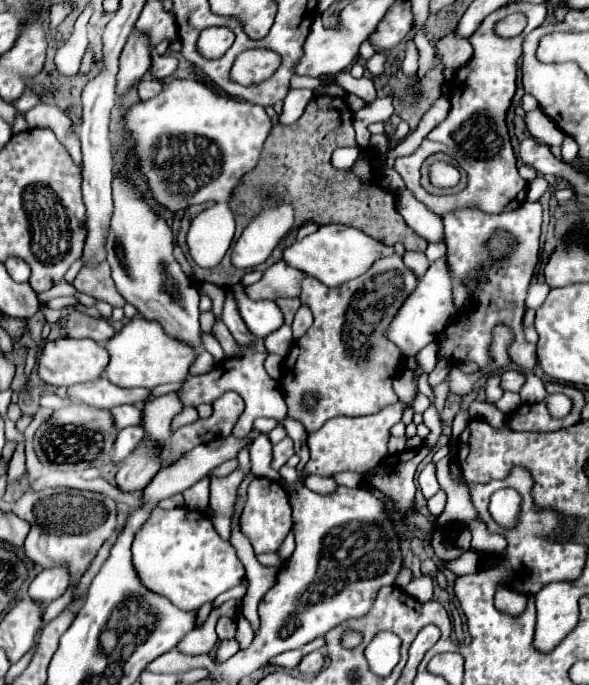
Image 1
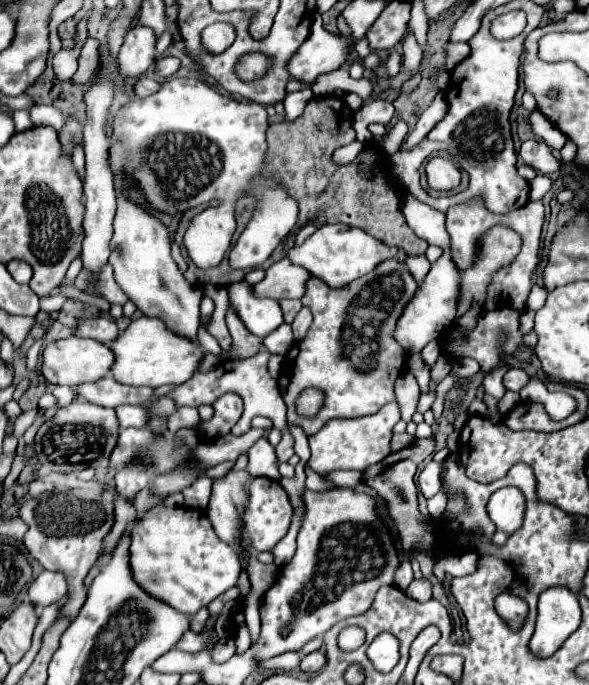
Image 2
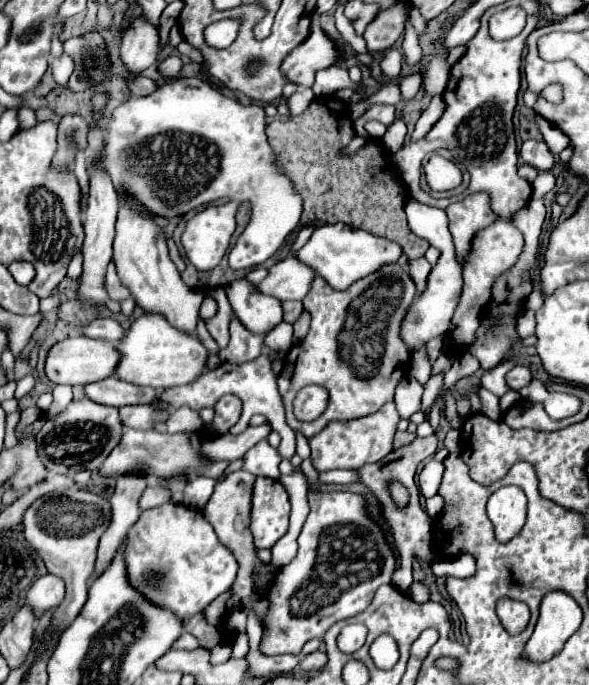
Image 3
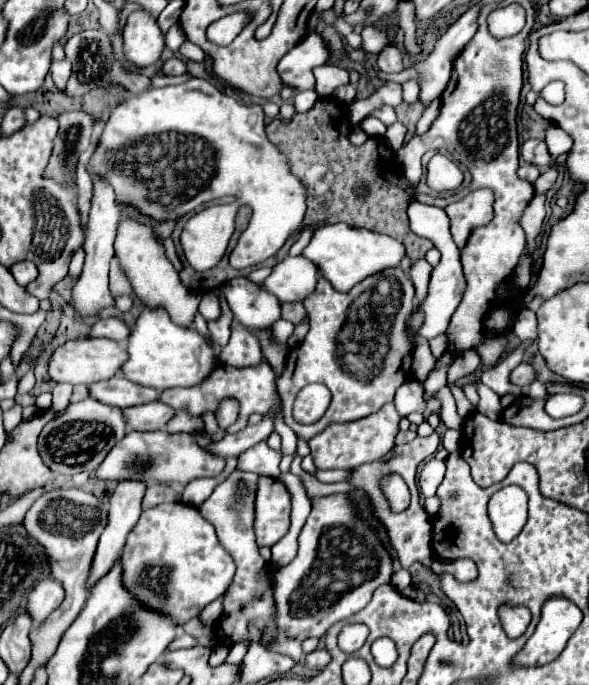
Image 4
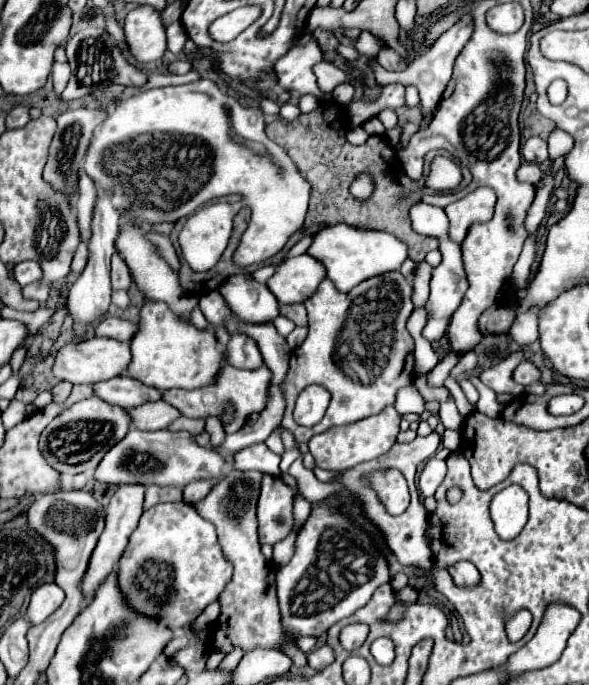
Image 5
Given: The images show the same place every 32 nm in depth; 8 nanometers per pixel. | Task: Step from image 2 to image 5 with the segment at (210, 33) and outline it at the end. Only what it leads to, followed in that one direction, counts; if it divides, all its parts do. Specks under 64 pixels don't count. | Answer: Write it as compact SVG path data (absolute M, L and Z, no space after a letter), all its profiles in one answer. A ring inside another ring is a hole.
M246 6L246 8L238 8L222 18L218 18L216 22L212 22L210 26L210 38L226 44L230 40L234 40L244 28L248 28L260 14L260 8L256 6Z

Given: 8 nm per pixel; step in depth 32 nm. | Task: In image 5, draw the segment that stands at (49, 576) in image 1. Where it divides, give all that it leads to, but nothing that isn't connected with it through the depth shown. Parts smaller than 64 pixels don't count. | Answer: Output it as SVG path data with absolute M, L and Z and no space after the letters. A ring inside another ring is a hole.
M44 582L42 586L34 588L30 596L30 604L26 610L26 618L30 624L44 622L64 600L64 590L56 582Z

